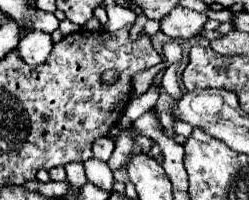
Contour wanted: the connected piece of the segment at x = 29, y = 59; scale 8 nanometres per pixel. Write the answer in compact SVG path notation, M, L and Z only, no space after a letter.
M30 31L20 39L18 51L28 65L40 65L52 51L52 35L44 31Z

